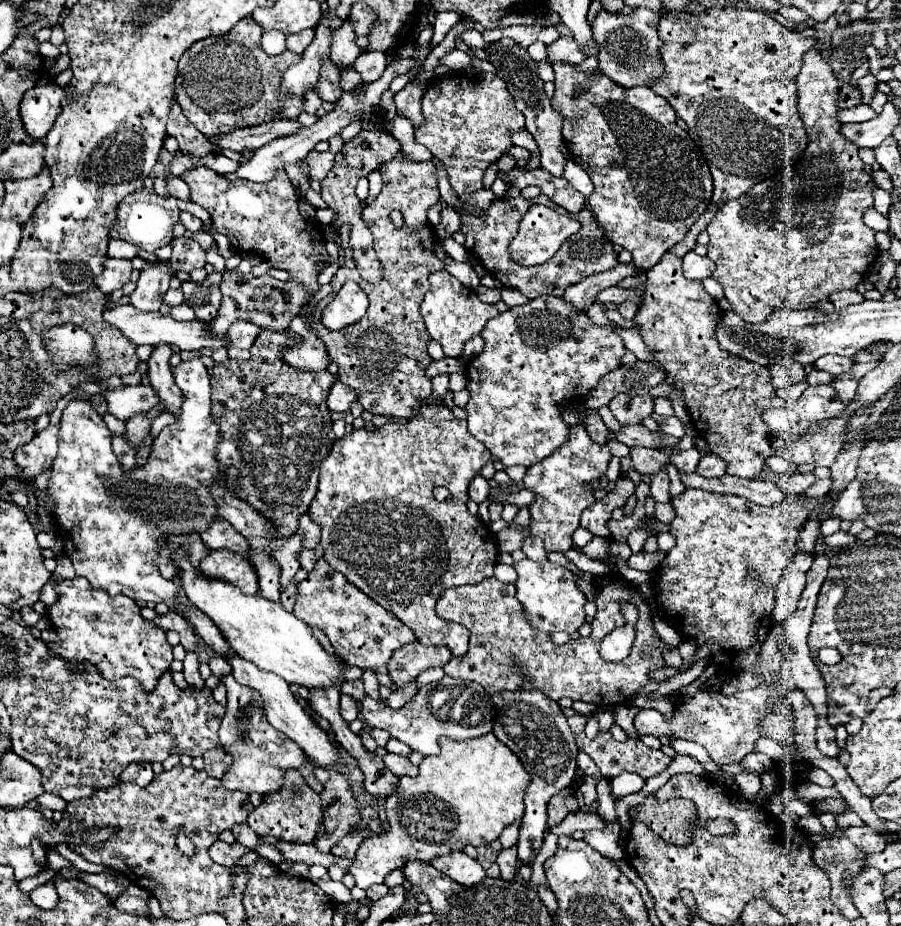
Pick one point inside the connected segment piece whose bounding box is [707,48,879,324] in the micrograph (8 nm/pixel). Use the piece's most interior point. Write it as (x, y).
(791, 240)

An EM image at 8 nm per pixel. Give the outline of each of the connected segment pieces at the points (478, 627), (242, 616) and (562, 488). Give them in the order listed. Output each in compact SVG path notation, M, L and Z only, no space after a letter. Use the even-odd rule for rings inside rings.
M619 574L601 576L595 584L599 596L595 598L597 614L593 618L591 634L587 638L569 640L563 646L555 646L551 642L551 636L527 624L519 600L513 596L513 584L505 584L491 576L473 586L447 588L435 604L435 612L443 620L453 620L469 628L471 640L465 656L451 658L451 662L443 666L445 674L461 680L473 680L485 686L489 694L497 694L503 690L519 690L523 686L537 688L555 702L565 696L571 700L583 700L605 708L627 702L641 686L649 682L649 674L655 668L661 668L663 644L655 638L655 630L649 620L649 608L643 596L631 592L627 586L621 586ZM625 602L635 604L639 610L633 650L623 662L605 662L599 656L599 644L615 628L625 626L625 618L621 616L621 604ZM521 672L525 674L525 678L521 678Z
M175 550L171 560L177 566L177 580L181 582L181 588L185 590L191 604L215 622L223 638L227 638L229 646L241 658L257 664L261 670L281 676L289 684L323 688L345 682L341 674L343 662L337 656L329 656L311 634L311 628L289 614L281 604L263 600L259 594L245 596L237 590L237 586L195 570L195 566L189 562L189 556L181 550Z
M581 424L569 428L567 442L547 456L543 462L531 466L523 478L525 488L535 492L535 502L531 504L531 536L539 536L549 552L565 552L573 548L573 532L579 526L579 516L589 508L595 498L593 492L599 486L599 478L611 462L607 446L595 444Z

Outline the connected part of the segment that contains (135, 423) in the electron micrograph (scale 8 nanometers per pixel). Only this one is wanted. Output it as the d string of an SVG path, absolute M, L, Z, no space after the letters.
M155 406L151 412L143 414L143 416L133 416L127 422L127 436L131 446L135 446L137 454L137 466L147 464L147 458L151 454L151 444L153 440L149 438L149 426L153 422L153 418L157 418L161 414L161 406Z

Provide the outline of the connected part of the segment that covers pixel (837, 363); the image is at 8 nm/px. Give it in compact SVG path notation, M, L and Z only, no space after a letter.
M828 354L822 356L815 362L815 368L837 376L841 372L849 372L851 370L851 364L853 362L849 360L849 357Z

